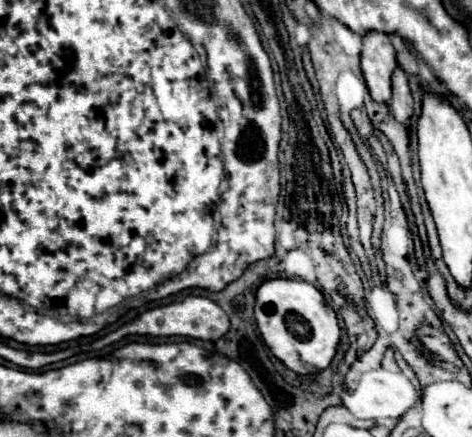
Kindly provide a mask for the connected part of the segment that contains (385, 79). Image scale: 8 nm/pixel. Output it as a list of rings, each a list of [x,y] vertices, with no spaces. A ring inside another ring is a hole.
[[[368,31],[362,47],[362,71],[374,101],[388,103],[392,97],[392,71],[396,69],[396,51],[386,33]]]

